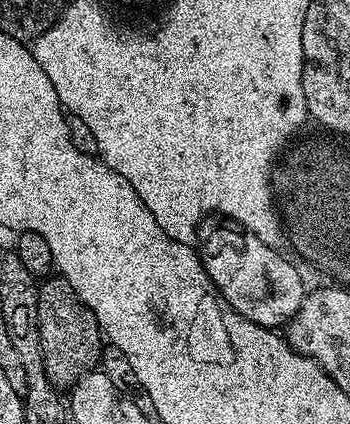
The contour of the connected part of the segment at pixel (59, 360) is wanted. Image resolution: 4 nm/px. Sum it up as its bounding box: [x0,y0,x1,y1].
[38,275,104,391]

